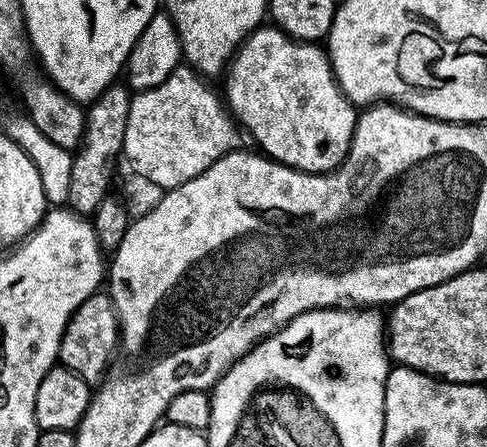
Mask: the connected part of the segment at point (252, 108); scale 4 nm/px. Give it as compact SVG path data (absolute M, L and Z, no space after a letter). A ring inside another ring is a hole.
M260 27L254 29L235 51L231 64L225 70L225 78L227 77L227 97L225 93L225 105L229 110L232 118L244 130L245 128L251 132L251 137L256 141L258 148L262 150L266 156L272 161L281 161L284 165L290 165L305 173L330 173L339 168L343 164L343 160L347 157L347 152L351 146L353 139L353 131L355 130L355 122L357 120L356 106L348 101L345 94L339 90L339 82L335 79L335 72L331 70L331 58L327 55L326 48L320 47L315 43L306 41L296 41L295 38L287 36L282 29L278 27Z

